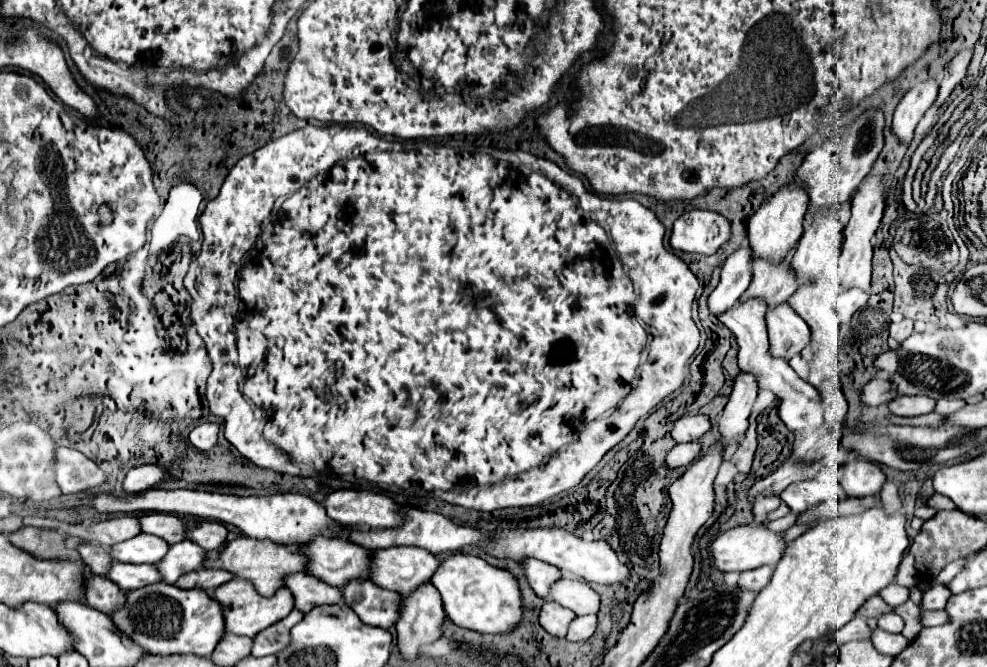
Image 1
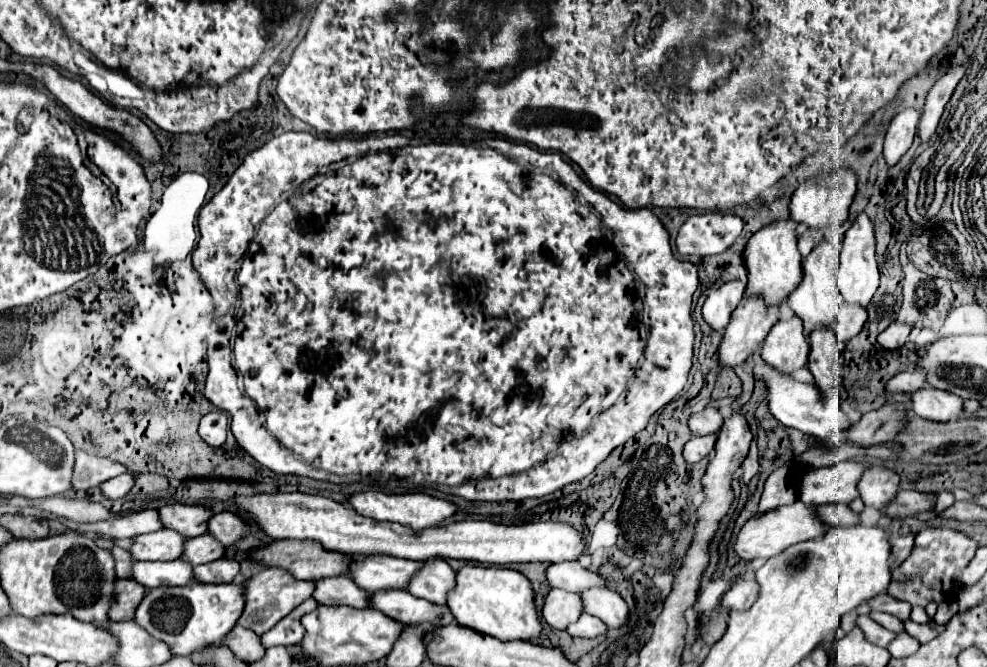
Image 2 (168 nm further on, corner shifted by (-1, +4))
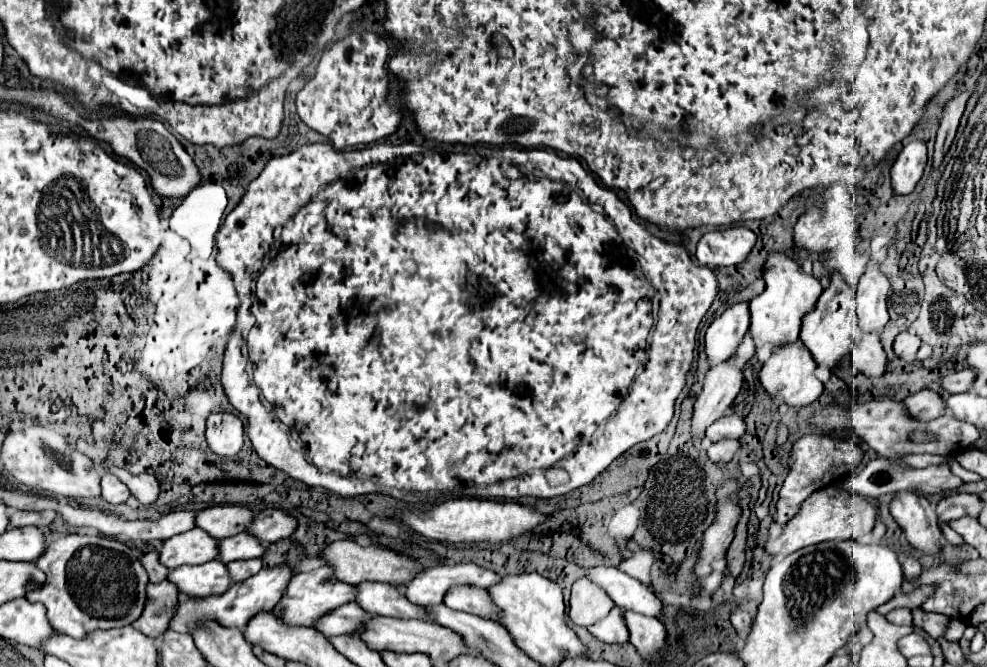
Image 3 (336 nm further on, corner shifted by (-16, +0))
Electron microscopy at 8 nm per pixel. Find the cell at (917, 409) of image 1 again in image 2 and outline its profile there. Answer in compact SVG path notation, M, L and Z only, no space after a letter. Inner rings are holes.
M933 387L917 389L915 393L911 393L909 403L911 403L911 411L917 417L931 419L931 421L949 421L959 417L963 411L961 397Z

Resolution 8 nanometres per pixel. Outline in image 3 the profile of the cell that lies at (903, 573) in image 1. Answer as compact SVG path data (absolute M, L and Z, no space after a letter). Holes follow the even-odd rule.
M906 555L906 557L904 557L902 567L904 567L904 577L906 577L908 581L914 581L914 577L918 577L920 571L922 571L922 565L920 565L912 555Z

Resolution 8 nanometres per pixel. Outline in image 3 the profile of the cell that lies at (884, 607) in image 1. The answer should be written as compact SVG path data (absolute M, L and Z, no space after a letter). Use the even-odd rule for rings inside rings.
M912 609L912 615L914 615L914 625L922 627L934 639L944 637L948 623L952 619L952 617L944 617L940 613L926 613L924 609Z

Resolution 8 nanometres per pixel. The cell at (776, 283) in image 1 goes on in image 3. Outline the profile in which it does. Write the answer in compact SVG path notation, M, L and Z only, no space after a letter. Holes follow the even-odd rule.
M728 359L724 365L712 367L704 375L702 391L694 395L694 411L692 411L694 439L704 439L706 427L728 411L742 383L744 375L742 369L734 367L734 359Z

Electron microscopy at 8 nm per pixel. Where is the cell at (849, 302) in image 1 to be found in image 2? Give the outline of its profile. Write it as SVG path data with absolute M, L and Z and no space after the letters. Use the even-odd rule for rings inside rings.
M843 303L843 315L837 317L837 325L833 325L839 341L849 341L853 335L857 335L865 323L865 309L861 305L847 305Z

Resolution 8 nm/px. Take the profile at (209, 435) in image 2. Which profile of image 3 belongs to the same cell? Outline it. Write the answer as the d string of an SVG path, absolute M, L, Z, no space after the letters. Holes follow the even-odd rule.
M212 413L206 421L208 447L220 457L236 455L244 445L244 423L234 413Z

